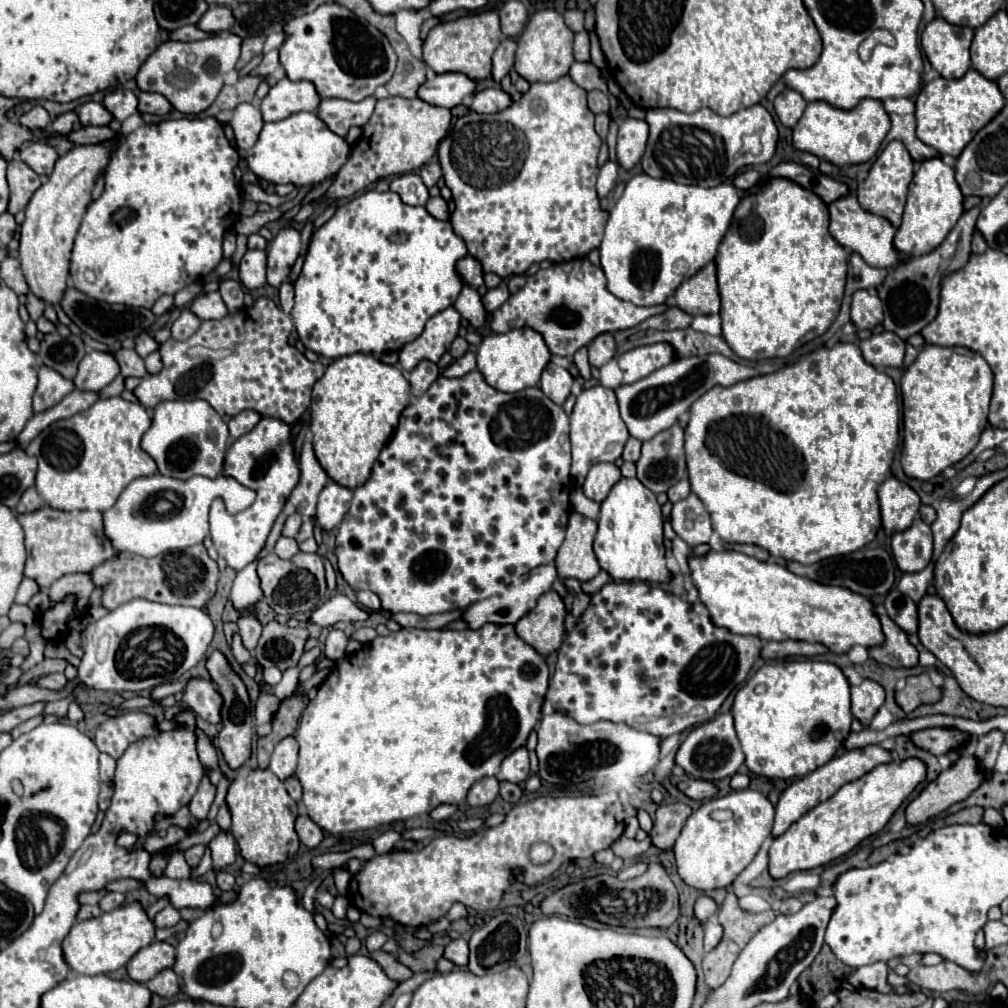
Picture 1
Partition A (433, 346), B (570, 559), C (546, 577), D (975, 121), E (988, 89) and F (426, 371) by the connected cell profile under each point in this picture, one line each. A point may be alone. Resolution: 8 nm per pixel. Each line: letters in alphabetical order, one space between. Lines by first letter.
A
B
C
D E
F

